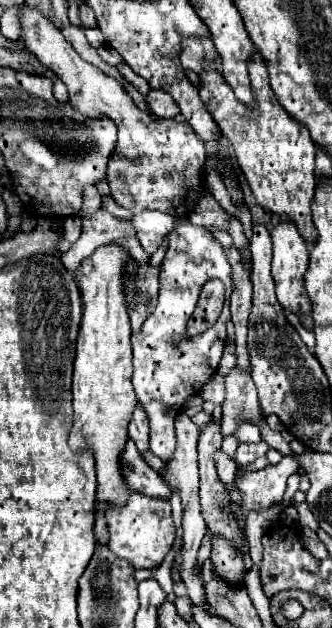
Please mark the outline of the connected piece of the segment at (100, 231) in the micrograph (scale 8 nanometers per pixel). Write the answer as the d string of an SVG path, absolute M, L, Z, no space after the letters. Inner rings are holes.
M100 208L98 212L88 214L84 218L80 240L74 242L70 246L70 250L62 254L60 260L70 272L74 272L78 268L78 264L84 258L88 258L98 246L108 244L116 238L124 238L124 236L134 236L132 224L126 220L118 220L112 214L108 214L104 208Z

